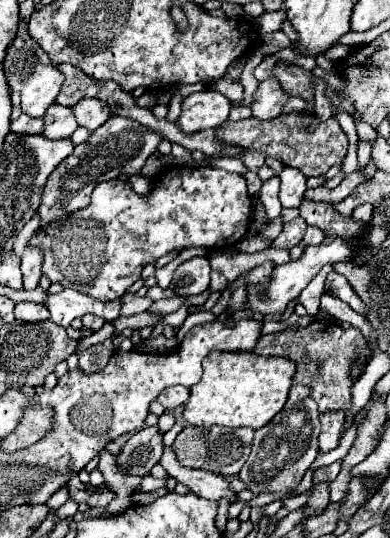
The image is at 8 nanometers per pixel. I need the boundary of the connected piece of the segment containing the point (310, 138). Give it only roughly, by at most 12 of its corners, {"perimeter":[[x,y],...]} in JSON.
{"perimeter":[[312,113],[226,121],[216,139],[306,177],[340,165],[348,139]]}

